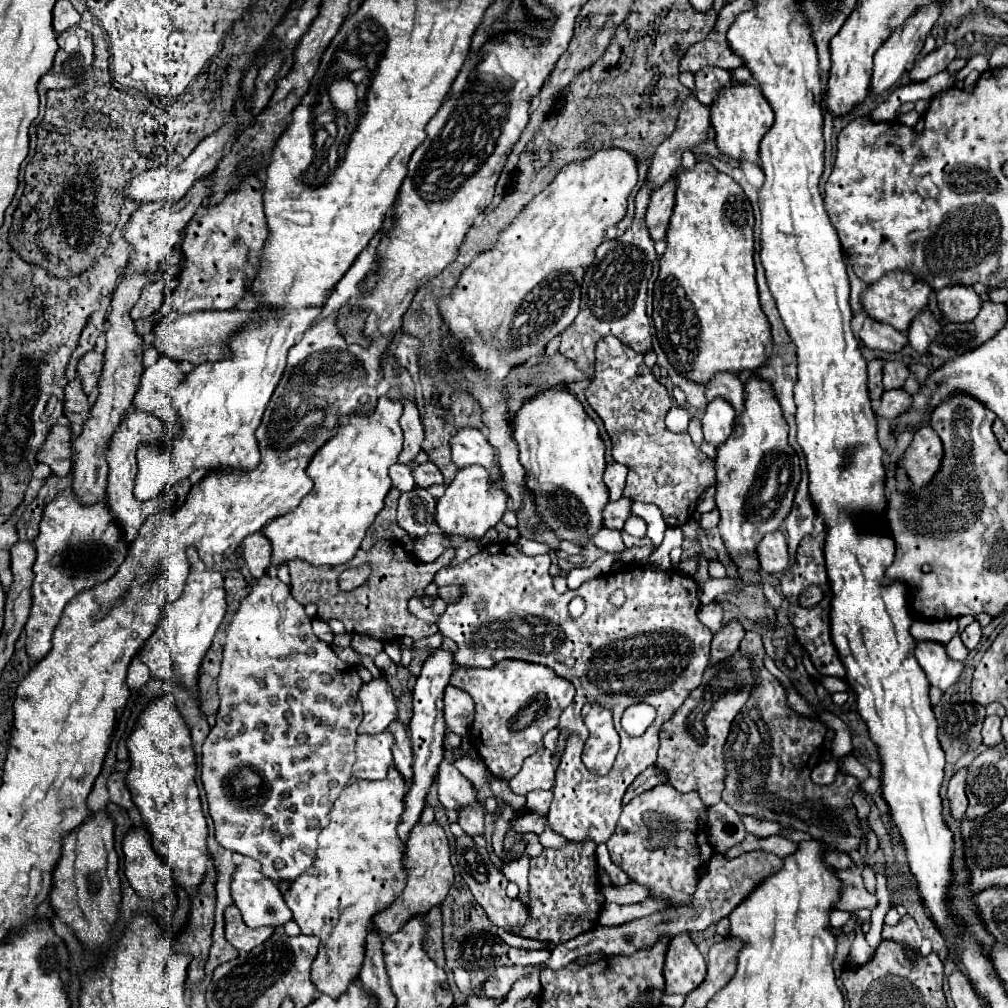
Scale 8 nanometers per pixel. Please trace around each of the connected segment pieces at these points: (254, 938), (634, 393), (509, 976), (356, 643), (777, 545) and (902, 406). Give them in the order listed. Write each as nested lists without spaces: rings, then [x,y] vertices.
[[[235,905],[225,909],[225,937],[237,951],[251,951],[253,947],[261,945],[265,939],[269,939],[273,933],[273,927],[257,927],[249,929],[241,913]]]
[[[608,335],[599,341],[595,357],[597,357],[595,379],[585,391],[585,397],[587,403],[593,407],[593,411],[605,423],[605,429],[613,441],[613,459],[617,463],[627,465],[629,469],[623,495],[631,497],[633,501],[655,503],[661,509],[663,519],[669,527],[681,527],[693,515],[701,493],[715,483],[715,461],[709,459],[705,453],[701,453],[701,449],[693,445],[689,435],[677,435],[665,427],[665,415],[673,407],[673,403],[669,391],[657,381],[653,371],[645,365],[641,353],[623,345],[614,335]]]
[[[511,965],[511,967],[499,967],[483,985],[485,989],[485,995],[487,997],[493,997],[493,999],[501,999],[509,993],[511,985],[525,975],[525,971],[529,971],[527,967],[521,967],[521,965]]]
[[[355,633],[353,639],[351,639],[351,649],[355,649],[359,655],[371,655],[371,657],[375,657],[377,653],[383,651],[383,643],[377,641],[377,639],[373,639],[373,637],[369,637],[369,635]]]
[[[781,531],[767,533],[757,545],[757,555],[763,573],[783,573],[789,567],[787,539]]]
[[[905,389],[885,391],[881,397],[881,405],[877,409],[877,415],[887,417],[889,421],[895,421],[903,413],[907,413],[911,405],[913,405],[913,395],[909,395]]]

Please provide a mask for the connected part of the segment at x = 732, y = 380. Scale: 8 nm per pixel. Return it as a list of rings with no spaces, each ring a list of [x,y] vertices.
[[[717,373],[717,377],[713,377],[713,381],[709,381],[709,385],[705,387],[705,397],[721,397],[729,401],[735,409],[735,415],[741,415],[741,411],[745,409],[743,383],[737,377],[729,377],[729,373]]]

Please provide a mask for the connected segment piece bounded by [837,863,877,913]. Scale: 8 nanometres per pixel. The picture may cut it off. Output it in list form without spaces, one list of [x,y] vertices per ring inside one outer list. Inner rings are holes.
[[[855,863],[851,869],[847,871],[837,871],[837,875],[843,879],[845,887],[841,891],[841,899],[837,903],[837,909],[843,909],[843,911],[858,911],[860,909],[875,909],[877,907],[877,897],[871,895],[865,885],[863,885],[863,879],[861,879],[861,871],[863,867],[859,863]]]

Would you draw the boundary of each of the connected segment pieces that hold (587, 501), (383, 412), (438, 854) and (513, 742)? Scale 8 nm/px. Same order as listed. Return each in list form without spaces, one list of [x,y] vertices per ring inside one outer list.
[[[549,389],[529,399],[513,419],[513,437],[519,445],[519,461],[525,467],[527,489],[535,495],[535,507],[541,521],[565,541],[585,547],[589,539],[603,529],[603,507],[609,503],[609,489],[603,483],[605,471],[605,443],[599,437],[595,421],[585,413],[583,405],[561,389]]]
[[[379,397],[377,407],[369,415],[350,415],[345,424],[341,424],[335,437],[331,437],[309,461],[307,475],[313,479],[313,493],[301,501],[301,505],[277,519],[273,519],[263,535],[273,545],[273,565],[287,563],[295,557],[309,561],[313,565],[343,565],[353,559],[357,553],[369,525],[383,509],[383,499],[391,489],[389,467],[397,463],[397,457],[403,447],[403,431],[399,427],[399,417],[403,415],[403,403],[399,399]]]
[[[437,821],[427,823],[427,825],[417,823],[413,827],[413,831],[409,831],[407,849],[405,849],[405,867],[409,869],[409,877],[407,877],[407,885],[405,885],[403,893],[389,907],[385,907],[381,913],[377,913],[373,917],[373,923],[381,935],[395,933],[409,917],[427,913],[431,907],[439,905],[447,897],[447,893],[453,885],[455,871],[451,865],[451,849],[449,849],[447,835]]]
[[[503,659],[491,669],[457,667],[451,683],[467,691],[475,701],[475,719],[469,733],[469,743],[479,751],[487,769],[499,779],[513,779],[523,761],[543,749],[543,735],[555,729],[561,711],[573,701],[575,687],[559,677],[551,667]]]

